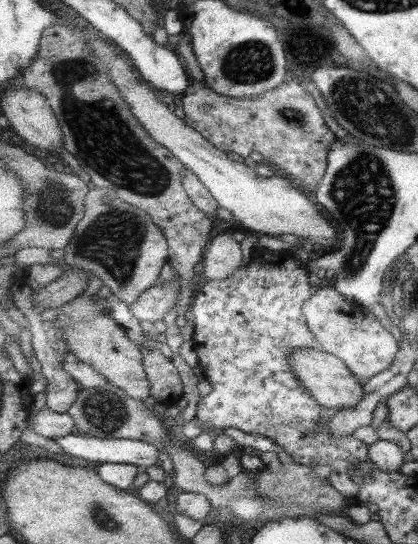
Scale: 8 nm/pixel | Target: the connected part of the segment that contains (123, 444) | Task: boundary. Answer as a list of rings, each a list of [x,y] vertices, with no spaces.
[[[73,433],[53,440],[67,453],[91,462],[128,463],[141,468],[159,463],[159,449],[140,439],[103,439]]]

